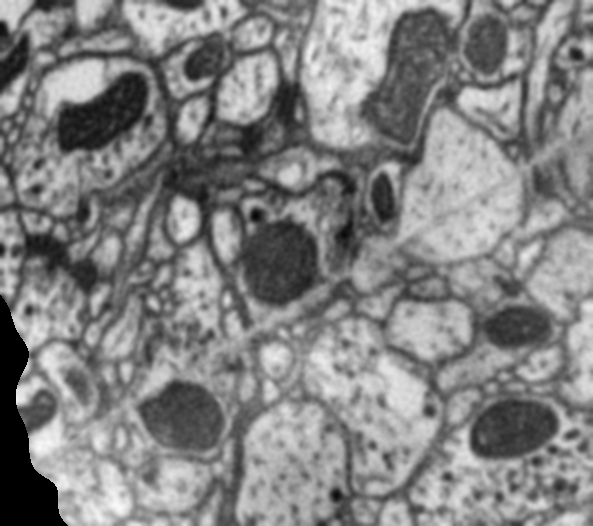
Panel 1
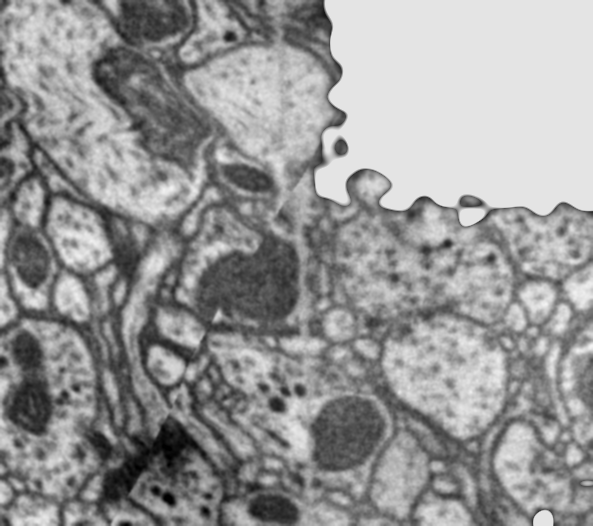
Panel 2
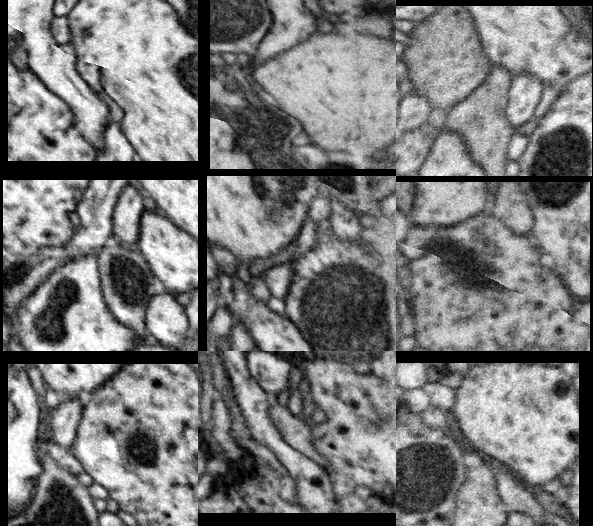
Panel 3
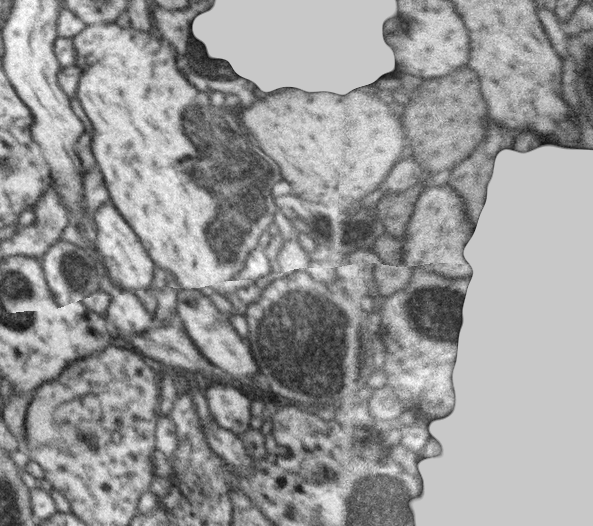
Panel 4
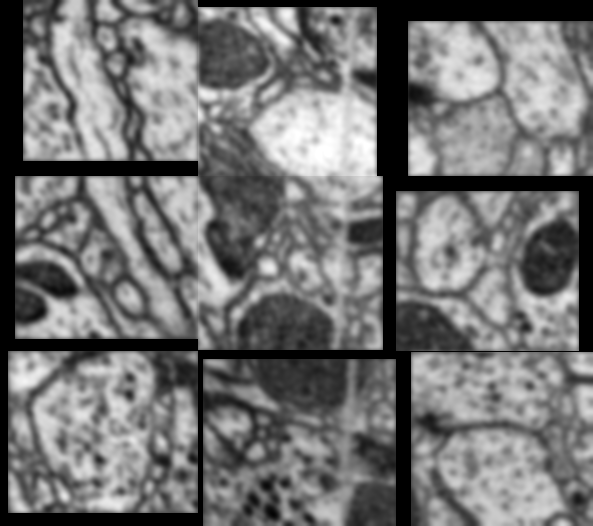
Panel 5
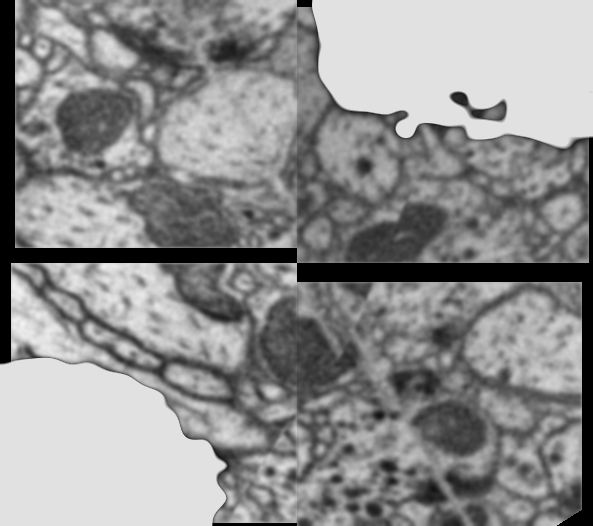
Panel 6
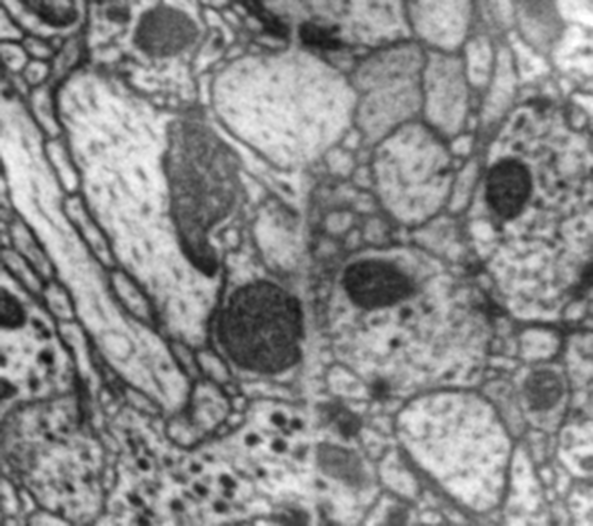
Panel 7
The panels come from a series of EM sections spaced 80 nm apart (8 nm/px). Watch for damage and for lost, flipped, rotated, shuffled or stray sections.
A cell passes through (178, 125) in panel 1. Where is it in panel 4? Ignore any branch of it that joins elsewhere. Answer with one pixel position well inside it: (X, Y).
(127, 314)

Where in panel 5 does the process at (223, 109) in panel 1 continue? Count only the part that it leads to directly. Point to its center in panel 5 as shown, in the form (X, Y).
(157, 235)

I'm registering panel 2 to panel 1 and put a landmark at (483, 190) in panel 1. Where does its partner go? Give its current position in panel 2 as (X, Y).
(279, 85)

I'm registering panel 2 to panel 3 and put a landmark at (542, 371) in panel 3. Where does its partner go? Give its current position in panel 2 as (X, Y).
(471, 332)

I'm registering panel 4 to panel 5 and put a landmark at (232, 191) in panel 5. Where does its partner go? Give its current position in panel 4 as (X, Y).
(225, 190)

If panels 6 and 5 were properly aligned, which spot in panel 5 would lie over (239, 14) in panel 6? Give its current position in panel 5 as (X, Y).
(433, 68)

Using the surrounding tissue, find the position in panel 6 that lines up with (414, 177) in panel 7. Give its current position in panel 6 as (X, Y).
(360, 146)

